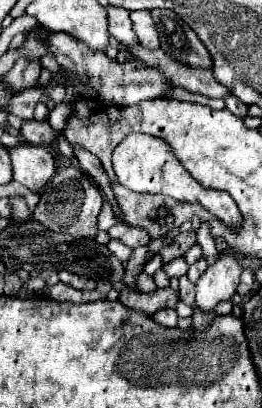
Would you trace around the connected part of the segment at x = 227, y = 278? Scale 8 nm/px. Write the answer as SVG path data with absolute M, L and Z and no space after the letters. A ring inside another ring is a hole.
M221 255L215 265L207 267L205 275L201 275L195 285L195 309L211 313L221 301L229 301L237 293L241 271L243 267L233 255Z

